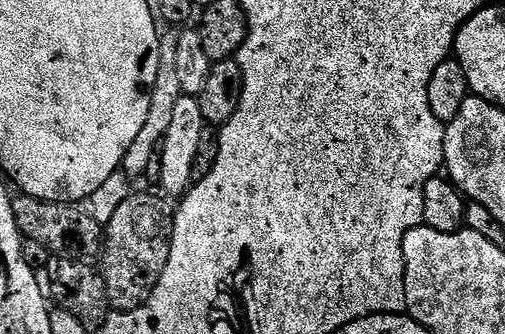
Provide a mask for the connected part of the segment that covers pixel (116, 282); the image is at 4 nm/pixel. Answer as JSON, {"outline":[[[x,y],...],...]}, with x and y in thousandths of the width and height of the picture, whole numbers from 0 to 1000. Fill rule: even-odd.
{"outline":[[[261,578],[251,605],[232,623],[224,656],[208,680],[200,808],[210,847],[214,916],[226,934],[259,934],[283,919],[315,850],[317,817],[335,781],[349,623],[337,620],[329,608],[333,599],[315,584]]]}

